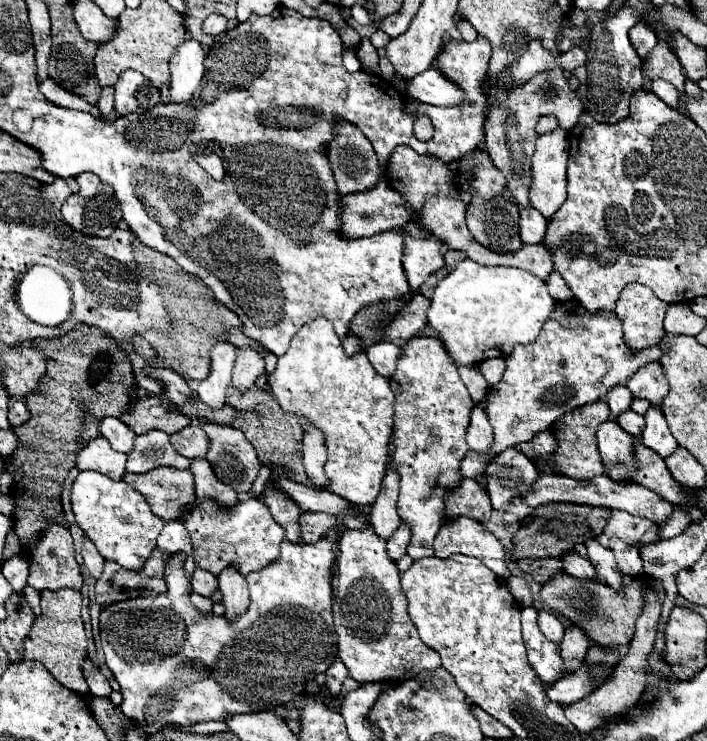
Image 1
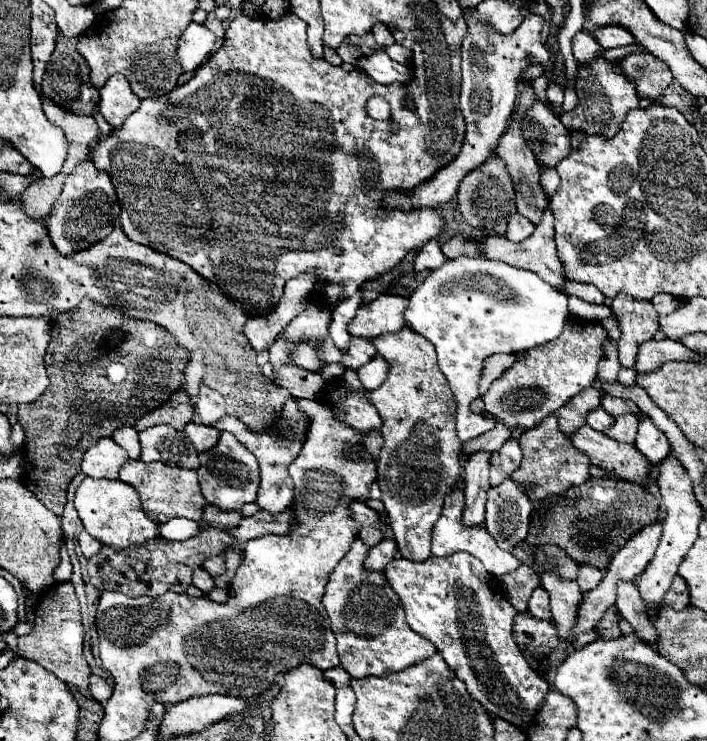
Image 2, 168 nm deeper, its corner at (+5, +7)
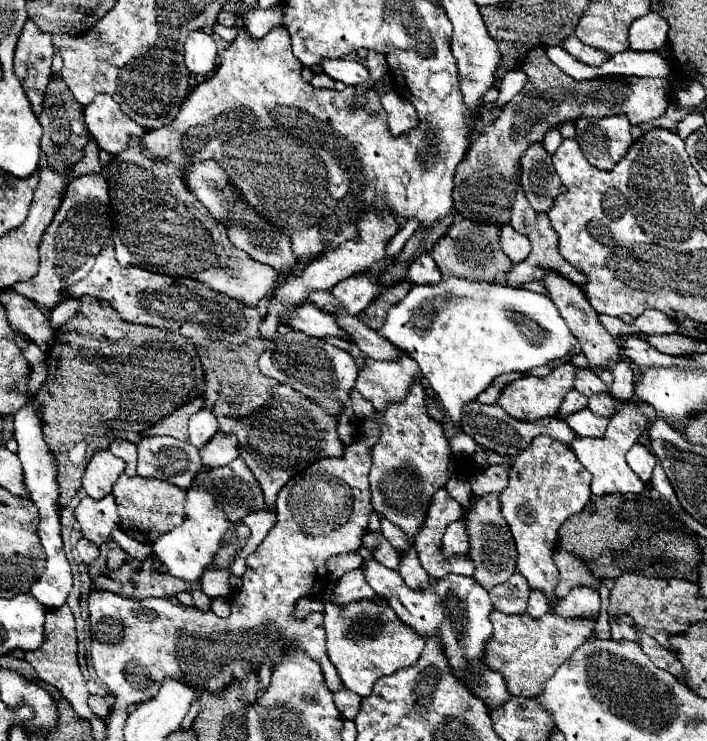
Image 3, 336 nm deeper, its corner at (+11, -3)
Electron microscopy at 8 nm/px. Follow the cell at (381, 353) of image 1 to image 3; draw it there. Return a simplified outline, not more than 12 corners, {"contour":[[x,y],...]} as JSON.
{"contour":[[299,331],[259,357],[267,377],[309,399],[349,401],[347,351]]}

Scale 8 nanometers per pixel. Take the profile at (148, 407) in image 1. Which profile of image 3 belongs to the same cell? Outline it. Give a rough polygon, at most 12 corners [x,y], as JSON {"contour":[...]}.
{"contour":[[193,399],[167,415],[145,435],[169,435],[187,441],[187,421],[203,407]]}

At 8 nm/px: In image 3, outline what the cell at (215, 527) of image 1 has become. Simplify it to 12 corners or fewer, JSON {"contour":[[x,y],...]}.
{"contour":[[207,569],[199,583],[211,599],[229,595],[229,571]]}

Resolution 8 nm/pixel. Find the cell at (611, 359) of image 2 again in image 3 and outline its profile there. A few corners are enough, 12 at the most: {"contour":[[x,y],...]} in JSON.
{"contour":[[549,271],[541,285],[595,367],[617,361],[617,339],[577,285]]}

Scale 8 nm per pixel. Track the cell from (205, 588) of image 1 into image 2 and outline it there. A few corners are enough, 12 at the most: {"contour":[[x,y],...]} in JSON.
{"contour":[[203,567],[195,569],[193,585],[203,593],[215,587],[213,577]]}

